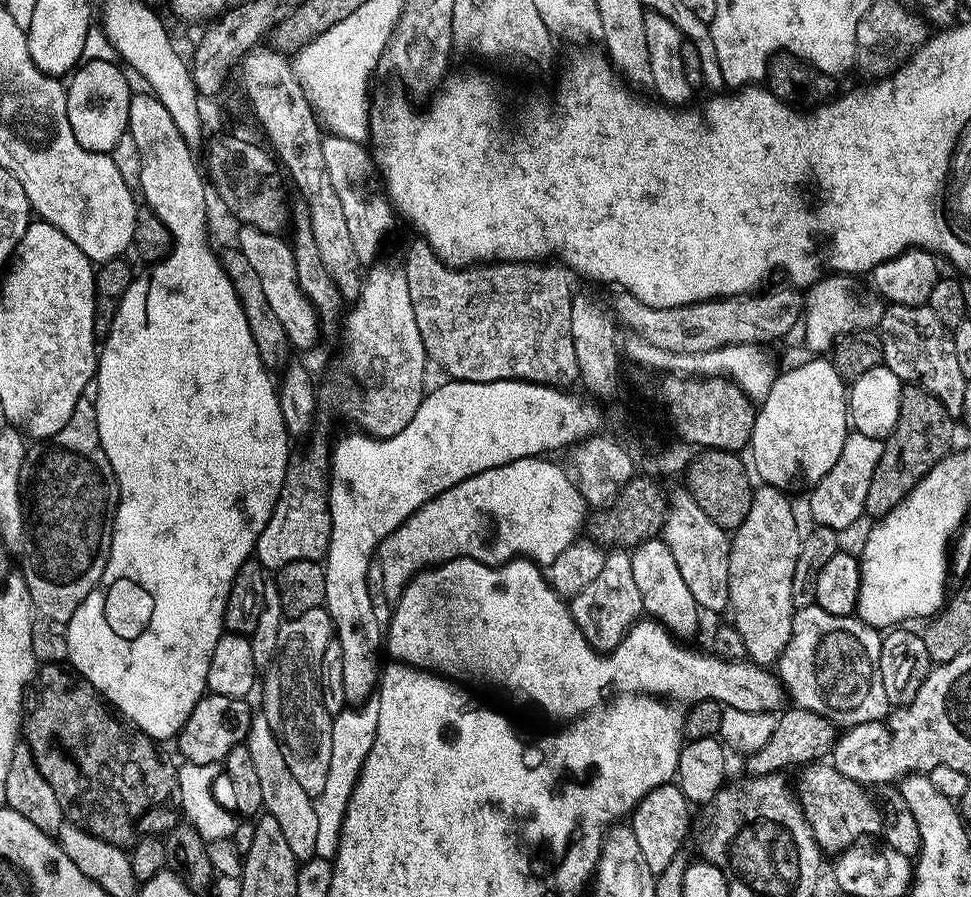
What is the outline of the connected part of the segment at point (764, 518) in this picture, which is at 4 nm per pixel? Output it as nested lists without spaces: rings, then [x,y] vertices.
[[[757,487],[752,493],[750,510],[746,514],[742,526],[735,528],[730,536],[730,543],[732,545],[732,549],[730,550],[730,582],[728,583],[728,608],[730,609],[730,613],[732,612],[730,620],[738,630],[738,634],[742,634],[742,638],[746,642],[747,659],[751,663],[761,666],[775,665],[779,661],[781,654],[786,650],[786,646],[790,642],[791,627],[794,623],[797,609],[794,606],[794,566],[798,566],[798,550],[800,549],[800,541],[802,539],[802,528],[796,525],[796,512],[792,509],[792,504],[788,499],[789,497],[781,492],[779,488]]]

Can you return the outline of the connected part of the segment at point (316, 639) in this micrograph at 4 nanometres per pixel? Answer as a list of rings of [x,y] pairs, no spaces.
[[[323,606],[309,610],[307,614],[298,614],[298,618],[293,620],[285,619],[278,630],[278,650],[262,676],[262,688],[264,684],[262,714],[266,722],[270,722],[270,730],[274,730],[278,738],[278,746],[282,746],[282,758],[286,758],[286,766],[290,766],[290,774],[294,774],[298,786],[302,786],[302,790],[306,790],[306,794],[310,797],[322,793],[326,774],[329,773],[333,717],[329,716],[326,706],[322,706],[320,667],[322,654],[326,654],[326,646],[333,638],[332,619],[327,608]]]

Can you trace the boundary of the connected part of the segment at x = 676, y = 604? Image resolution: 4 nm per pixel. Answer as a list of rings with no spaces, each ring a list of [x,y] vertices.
[[[662,538],[647,540],[631,549],[630,555],[634,566],[634,583],[638,586],[638,594],[642,594],[645,613],[677,638],[694,635],[700,628],[702,610],[694,602],[694,594],[690,594],[690,589],[686,587],[678,570],[678,562],[674,562],[674,554],[670,554],[670,546],[666,546]]]

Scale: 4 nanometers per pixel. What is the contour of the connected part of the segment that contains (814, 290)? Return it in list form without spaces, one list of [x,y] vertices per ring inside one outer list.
[[[830,274],[811,285],[805,293],[802,332],[804,342],[812,354],[829,353],[841,336],[848,332],[871,331],[877,329],[885,310],[883,301],[877,297],[860,298],[851,292],[855,280],[848,274]]]

